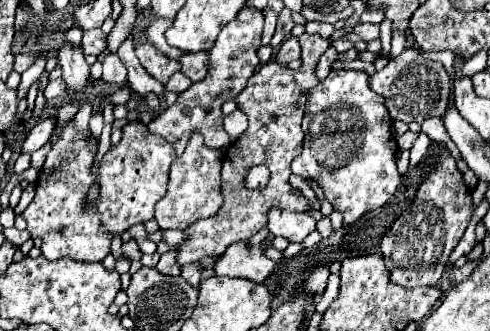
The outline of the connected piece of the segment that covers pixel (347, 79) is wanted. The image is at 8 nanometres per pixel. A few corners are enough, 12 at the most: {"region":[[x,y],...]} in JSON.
{"region":[[365,72],[307,94],[305,148],[345,228],[397,190],[397,142]]}

